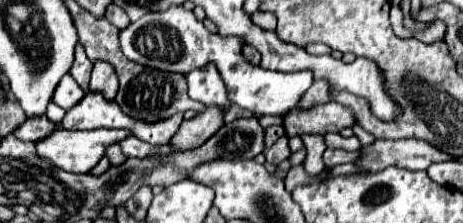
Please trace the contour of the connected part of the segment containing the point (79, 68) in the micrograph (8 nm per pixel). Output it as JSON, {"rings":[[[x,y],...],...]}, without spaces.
{"rings":[[[78,43],[78,47],[76,47],[76,59],[74,59],[74,65],[72,65],[72,69],[70,69],[70,75],[76,79],[76,83],[78,83],[84,91],[88,91],[92,65],[94,65],[94,63],[90,63],[90,59],[86,59],[84,47]]]}

